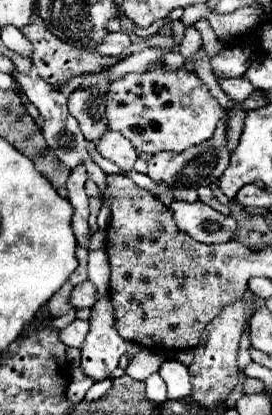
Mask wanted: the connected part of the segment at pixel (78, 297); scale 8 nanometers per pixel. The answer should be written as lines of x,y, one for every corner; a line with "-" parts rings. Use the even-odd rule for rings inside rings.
85,281
83,285
77,285
69,301
73,307
91,307
95,303
95,287
89,281

